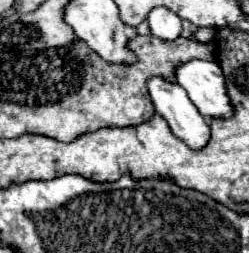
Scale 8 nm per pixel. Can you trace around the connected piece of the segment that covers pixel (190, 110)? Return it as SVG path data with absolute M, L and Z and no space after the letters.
M150 77L146 87L156 113L166 119L176 137L180 137L192 149L200 149L208 143L208 123L178 83L172 83L164 77Z

